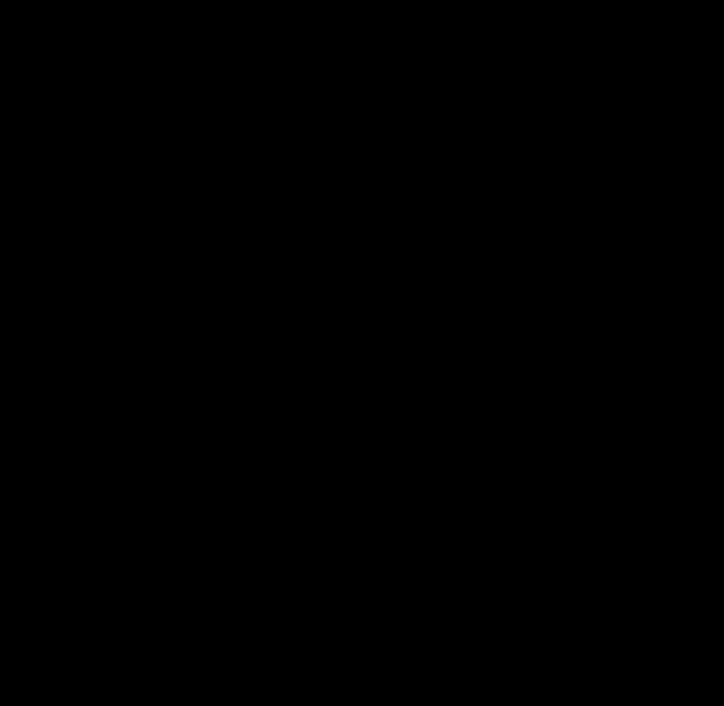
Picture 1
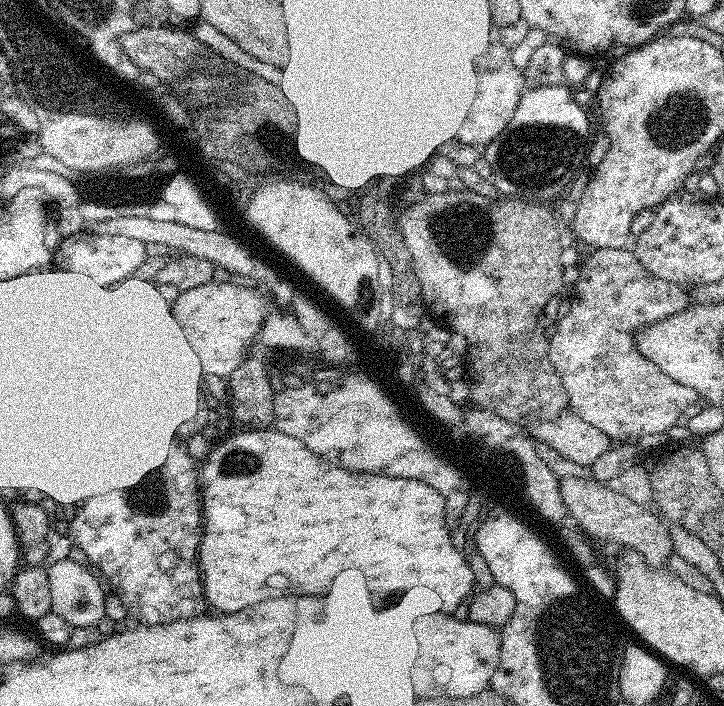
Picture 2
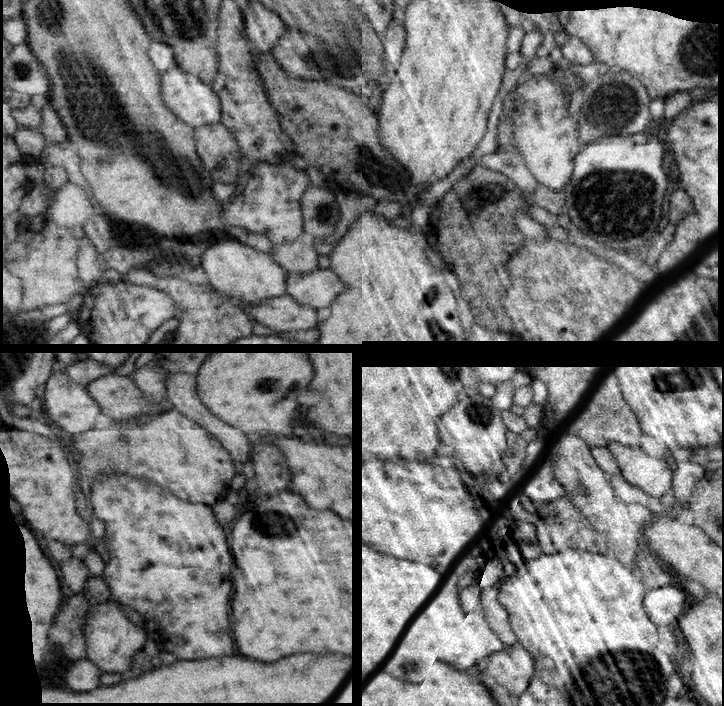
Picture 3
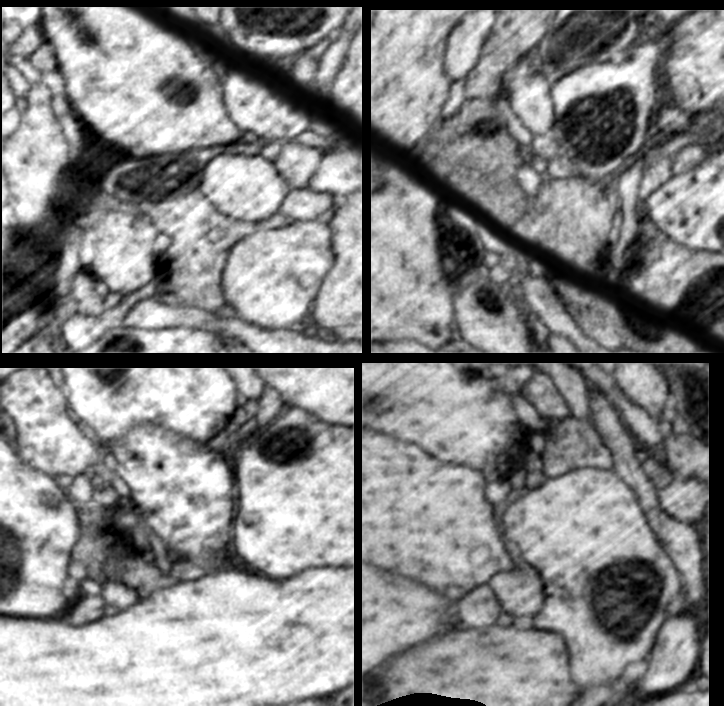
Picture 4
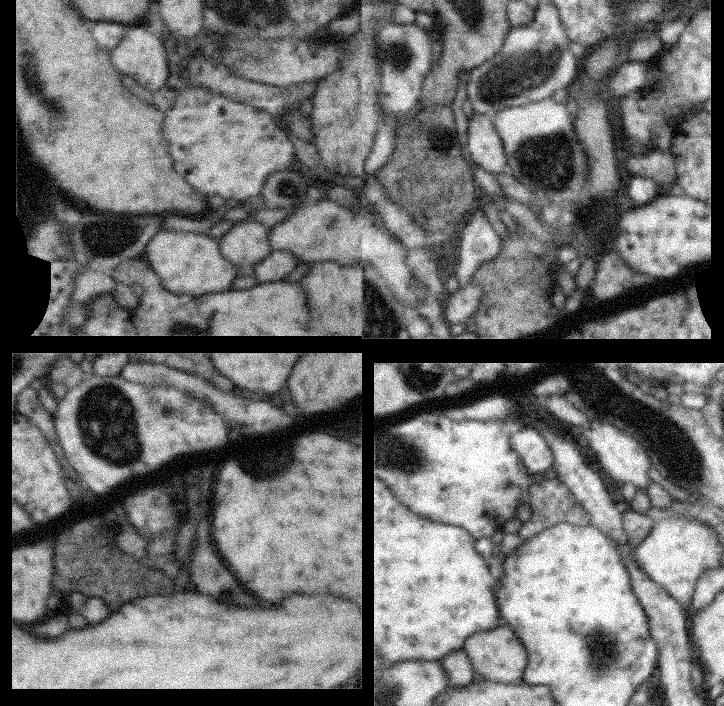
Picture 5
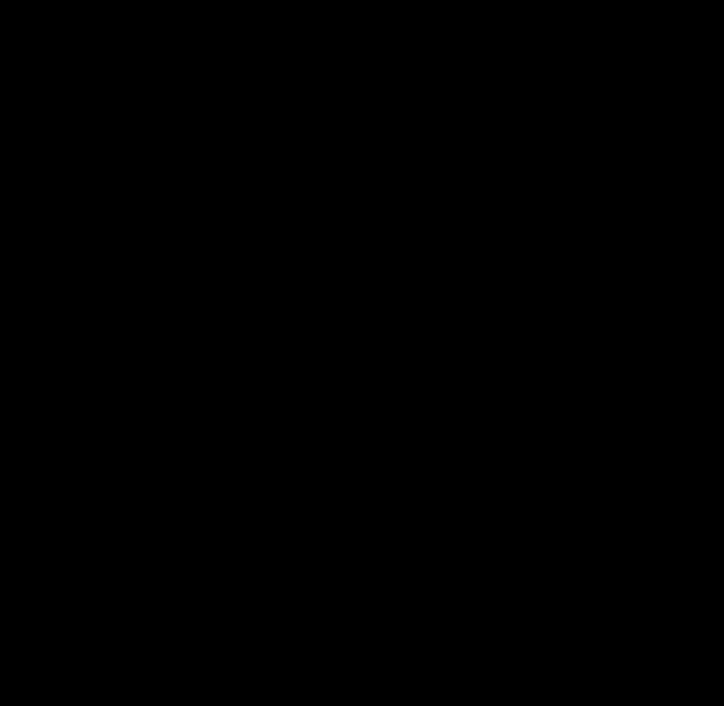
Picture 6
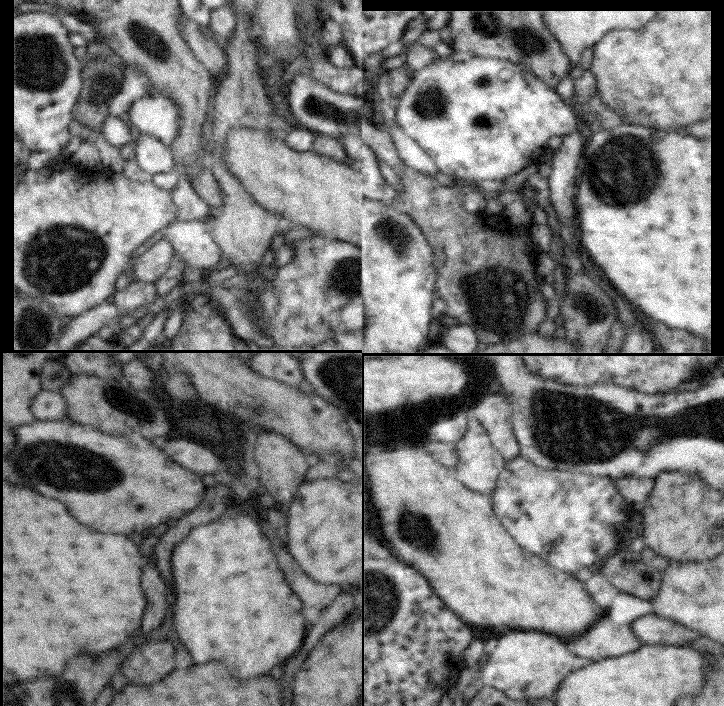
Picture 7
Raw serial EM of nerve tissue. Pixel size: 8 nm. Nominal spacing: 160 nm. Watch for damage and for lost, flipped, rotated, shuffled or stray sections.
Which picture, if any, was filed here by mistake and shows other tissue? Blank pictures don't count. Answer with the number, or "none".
none

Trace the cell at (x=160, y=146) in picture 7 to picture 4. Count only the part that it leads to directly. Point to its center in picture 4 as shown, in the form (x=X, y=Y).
(x=530, y=98)

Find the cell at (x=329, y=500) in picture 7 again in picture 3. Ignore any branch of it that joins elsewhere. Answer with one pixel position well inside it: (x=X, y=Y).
(x=663, y=606)

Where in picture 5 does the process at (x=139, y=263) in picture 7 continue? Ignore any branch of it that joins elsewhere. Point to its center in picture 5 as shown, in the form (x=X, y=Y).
(x=458, y=307)

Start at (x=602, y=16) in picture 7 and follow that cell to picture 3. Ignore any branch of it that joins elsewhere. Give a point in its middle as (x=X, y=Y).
(x=254, y=386)

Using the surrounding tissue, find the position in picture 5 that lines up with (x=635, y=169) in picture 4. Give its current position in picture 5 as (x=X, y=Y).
(x=579, y=201)

